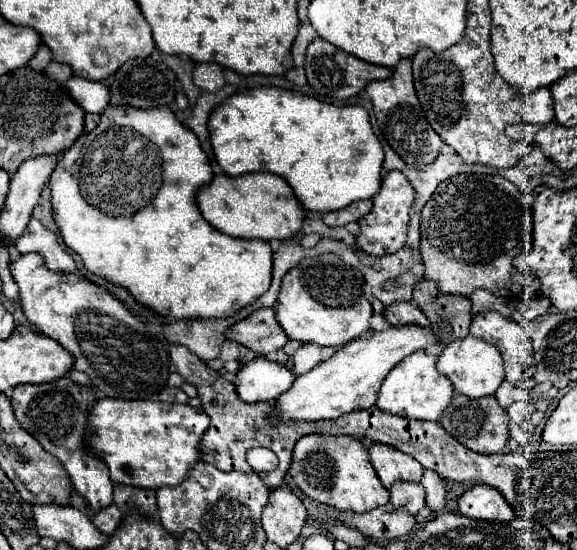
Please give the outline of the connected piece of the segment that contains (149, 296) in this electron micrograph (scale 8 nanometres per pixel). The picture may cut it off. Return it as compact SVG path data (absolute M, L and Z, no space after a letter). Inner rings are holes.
M161 106L161 108L149 108L149 110L139 110L139 108L105 108L101 114L101 122L95 126L93 132L89 134L81 134L75 144L65 150L61 154L61 160L55 168L55 172L51 174L51 204L53 204L53 218L55 224L61 232L63 242L75 250L85 268L89 272L93 272L95 276L109 280L111 284L117 284L121 288L125 288L137 304L153 310L159 316L171 316L177 320L189 320L189 318L199 318L199 320L207 320L207 318L225 318L235 314L233 310L241 310L249 304L253 304L253 300L257 300L261 294L267 292L269 284L271 284L271 248L267 242L263 240L245 240L245 238L231 238L219 230L215 230L213 226L209 226L199 208L195 206L195 196L197 188L207 184L211 180L211 166L207 162L207 156L203 154L197 136L185 128L173 114L171 108Z

